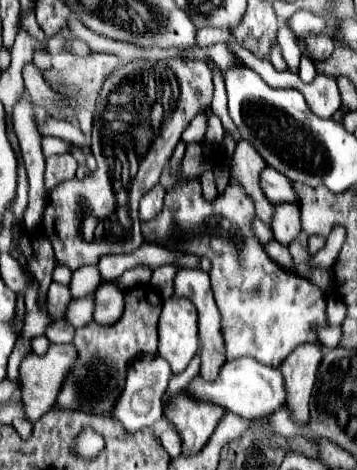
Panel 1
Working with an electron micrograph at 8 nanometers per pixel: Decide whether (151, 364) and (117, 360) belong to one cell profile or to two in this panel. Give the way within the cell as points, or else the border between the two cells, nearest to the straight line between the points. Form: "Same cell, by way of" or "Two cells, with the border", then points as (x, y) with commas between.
Two cells, with the border (108, 415), (114, 408), (119, 394), (123, 391), (126, 373), (132, 361), (142, 355), (158, 353)

